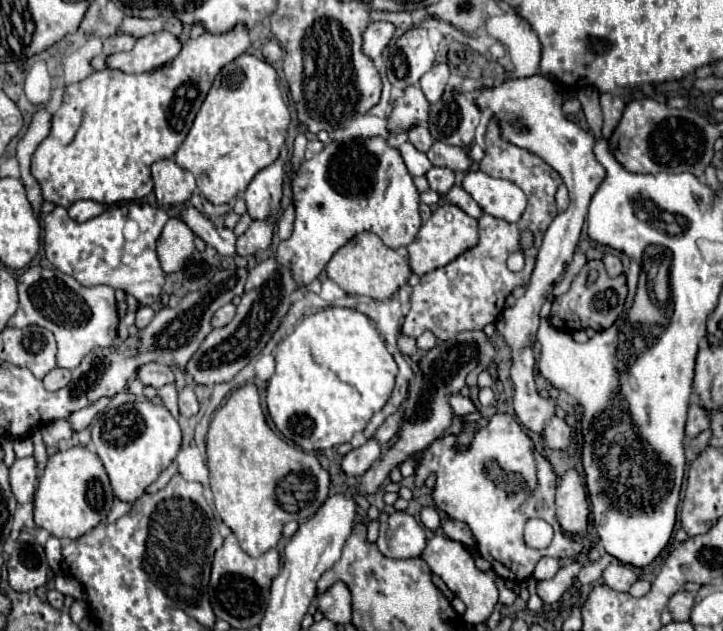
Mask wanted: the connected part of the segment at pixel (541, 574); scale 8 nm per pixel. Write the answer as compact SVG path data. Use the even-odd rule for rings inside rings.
M542 558L538 564L536 564L536 570L534 570L534 578L536 580L550 580L556 576L556 572L560 570L560 562L556 558Z

